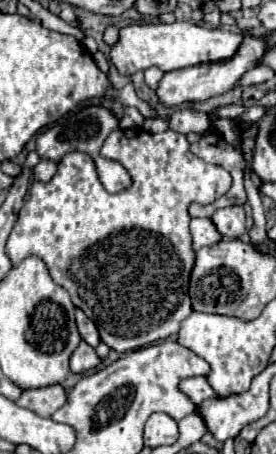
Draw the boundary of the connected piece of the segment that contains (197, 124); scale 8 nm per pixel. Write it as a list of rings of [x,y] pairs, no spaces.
[[[183,109],[183,111],[175,111],[173,117],[169,119],[169,129],[177,131],[177,133],[191,133],[191,131],[197,131],[197,133],[203,133],[205,129],[209,127],[209,121],[207,121],[207,115],[205,113],[195,113],[191,109]]]

